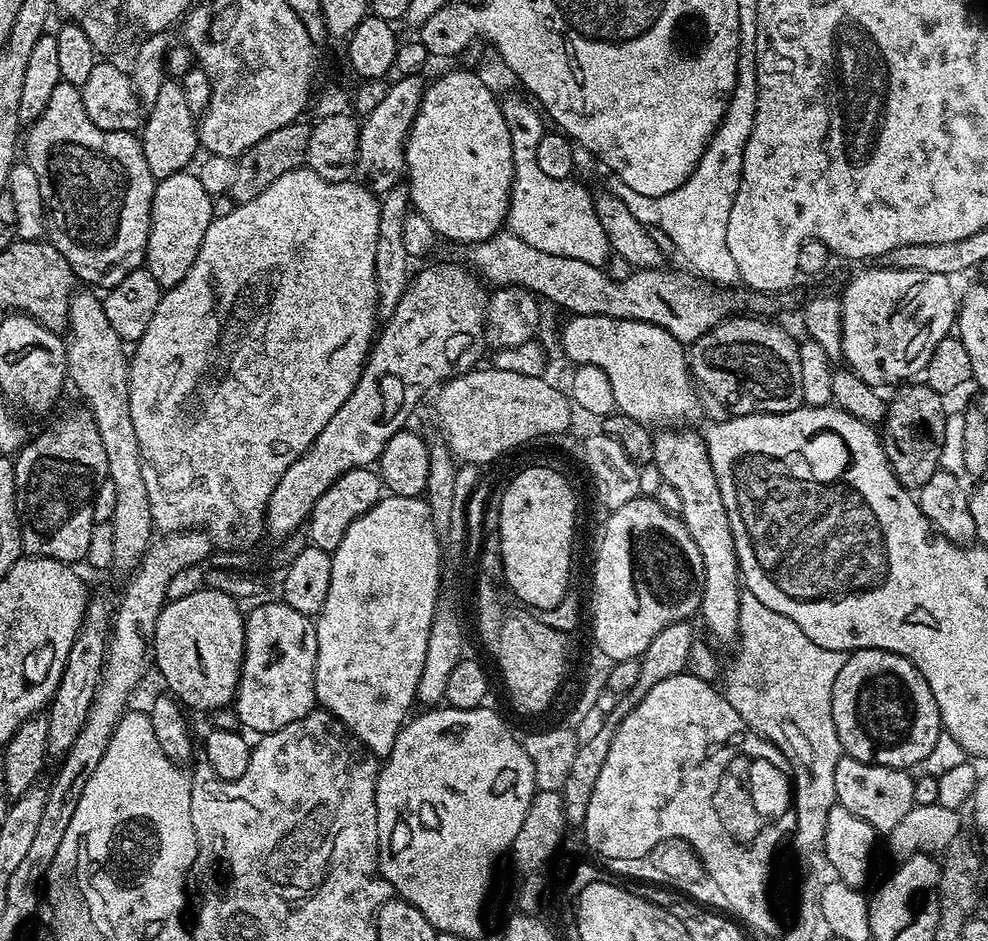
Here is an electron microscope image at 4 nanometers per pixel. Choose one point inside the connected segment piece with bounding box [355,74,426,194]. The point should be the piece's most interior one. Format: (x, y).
(383, 133)

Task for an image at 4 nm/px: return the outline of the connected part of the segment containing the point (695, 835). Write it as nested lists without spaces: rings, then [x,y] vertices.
[[[681,674],[666,678],[666,682],[658,682],[658,686],[654,686],[654,690],[650,690],[650,694],[646,694],[646,698],[642,698],[642,702],[638,702],[638,706],[634,706],[634,710],[630,710],[630,714],[626,714],[626,718],[616,727],[616,733],[610,742],[610,754],[606,754],[606,763],[598,773],[598,782],[594,782],[594,794],[590,797],[582,831],[592,854],[600,857],[603,852],[608,852],[608,860],[611,856],[636,856],[636,852],[644,852],[644,848],[648,848],[652,840],[660,840],[660,836],[676,836],[676,832],[680,832],[680,836],[688,836],[688,840],[692,840],[698,854],[703,854],[708,863],[708,877],[716,882],[725,880],[729,883],[735,879],[739,882],[748,880],[748,876],[762,874],[764,852],[770,850],[770,842],[778,842],[782,831],[780,820],[787,816],[789,819],[791,790],[782,753],[770,741],[749,728],[748,723],[736,713],[734,706],[730,706],[719,687],[703,681],[695,674]]]

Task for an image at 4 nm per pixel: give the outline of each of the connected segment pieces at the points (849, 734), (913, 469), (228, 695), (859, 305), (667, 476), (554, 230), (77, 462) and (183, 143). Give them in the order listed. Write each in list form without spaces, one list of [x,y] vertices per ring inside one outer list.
[[[860,648],[845,655],[842,670],[838,670],[838,678],[834,678],[832,713],[843,755],[887,768],[912,770],[915,764],[916,767],[923,765],[926,754],[930,754],[942,731],[940,707],[938,702],[934,702],[934,694],[930,694],[926,678],[922,678],[919,670],[905,656],[890,650]]]
[[[924,382],[909,383],[897,392],[900,393],[893,400],[887,401],[882,421],[882,432],[883,428],[885,432],[882,436],[884,453],[892,463],[892,469],[900,485],[909,490],[919,490],[922,486],[926,486],[926,482],[930,482],[930,478],[934,478],[934,474],[941,467],[944,427],[948,424],[947,418],[944,417],[946,400]]]
[[[205,586],[186,598],[168,600],[156,619],[156,637],[152,640],[154,668],[160,671],[162,679],[168,683],[167,691],[180,701],[185,709],[197,708],[211,714],[216,708],[231,705],[236,699],[236,688],[240,684],[240,667],[244,661],[244,621],[245,613],[240,613],[241,605],[228,596],[223,587]]]
[[[879,267],[858,273],[845,286],[841,300],[836,296],[810,297],[804,304],[804,328],[808,331],[805,332],[807,339],[818,342],[818,346],[826,350],[829,360],[839,361],[839,356],[844,352],[843,363],[866,383],[873,386],[900,386],[919,377],[925,371],[934,348],[950,336],[958,320],[958,296],[952,293],[953,281],[942,274]]]
[[[668,430],[655,433],[652,464],[660,471],[659,479],[672,486],[681,498],[682,508],[678,515],[686,530],[690,530],[690,538],[694,538],[698,554],[702,554],[704,593],[699,615],[704,616],[710,635],[735,637],[742,591],[740,560],[736,556],[734,530],[730,530],[730,514],[726,514],[726,506],[722,506],[722,490],[718,490],[718,478],[714,478],[714,470],[710,466],[708,447],[704,445],[701,433],[664,431]]]
[[[520,96],[499,97],[502,118],[506,118],[506,130],[510,130],[510,150],[514,158],[507,227],[515,236],[534,246],[534,250],[558,254],[562,258],[578,258],[578,262],[590,262],[590,266],[604,268],[610,249],[606,230],[602,230],[602,222],[598,222],[593,193],[588,193],[576,178],[559,180],[538,170],[536,151],[546,120],[531,99]]]
[[[81,406],[73,412],[68,412],[53,428],[45,430],[41,436],[29,439],[19,452],[15,453],[14,463],[16,466],[16,512],[20,516],[20,543],[23,551],[29,556],[41,556],[42,558],[54,558],[60,560],[64,564],[75,565],[76,560],[83,561],[88,554],[90,546],[90,530],[92,525],[96,523],[94,518],[94,506],[92,500],[96,496],[96,492],[100,485],[105,483],[108,478],[108,463],[106,462],[106,450],[102,446],[102,434],[98,434],[98,426],[94,422],[91,411],[87,407]]]
[[[165,78],[158,89],[158,98],[147,109],[142,120],[142,139],[140,145],[146,154],[146,166],[150,166],[150,174],[156,181],[170,178],[170,174],[178,174],[189,167],[192,159],[195,161],[196,148],[201,147],[198,131],[198,116],[190,110],[186,102],[186,94],[182,90],[180,80]]]

